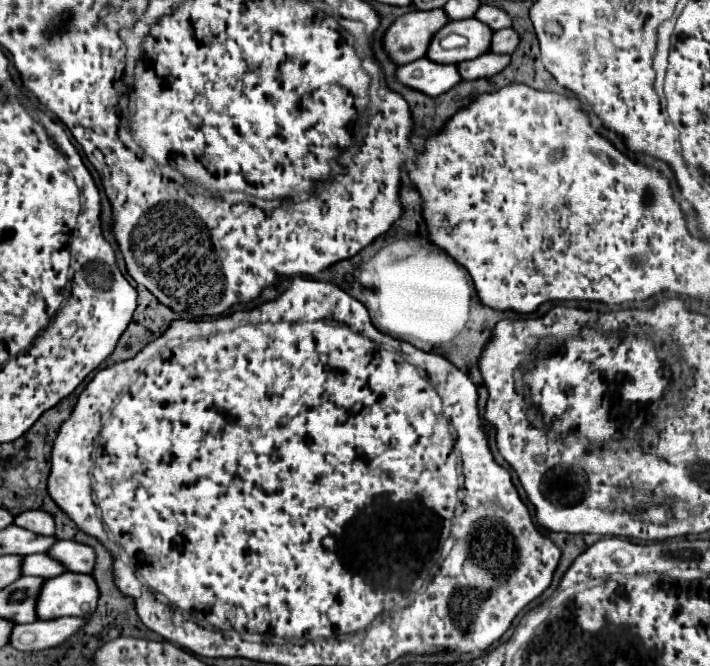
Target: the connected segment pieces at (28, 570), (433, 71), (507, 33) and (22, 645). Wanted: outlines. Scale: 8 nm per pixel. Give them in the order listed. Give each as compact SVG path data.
M32 554L32 556L24 556L22 564L20 564L22 576L40 576L44 580L60 576L62 572L66 572L56 560L52 560L48 554Z
M420 58L416 62L398 66L396 78L400 84L424 92L426 96L440 96L448 92L452 86L456 86L462 78L458 76L458 70L454 64L436 64L428 58Z
M504 28L492 34L492 48L488 52L494 54L510 54L518 46L518 34L512 28Z
M56 618L56 620L36 620L32 624L20 624L12 628L10 646L16 650L46 650L62 644L70 638L80 626L84 626L84 618Z

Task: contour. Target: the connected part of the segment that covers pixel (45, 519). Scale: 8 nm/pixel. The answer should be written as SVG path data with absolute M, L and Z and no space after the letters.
M28 510L14 518L14 524L20 528L26 528L38 536L54 536L54 520L48 512L40 510Z

